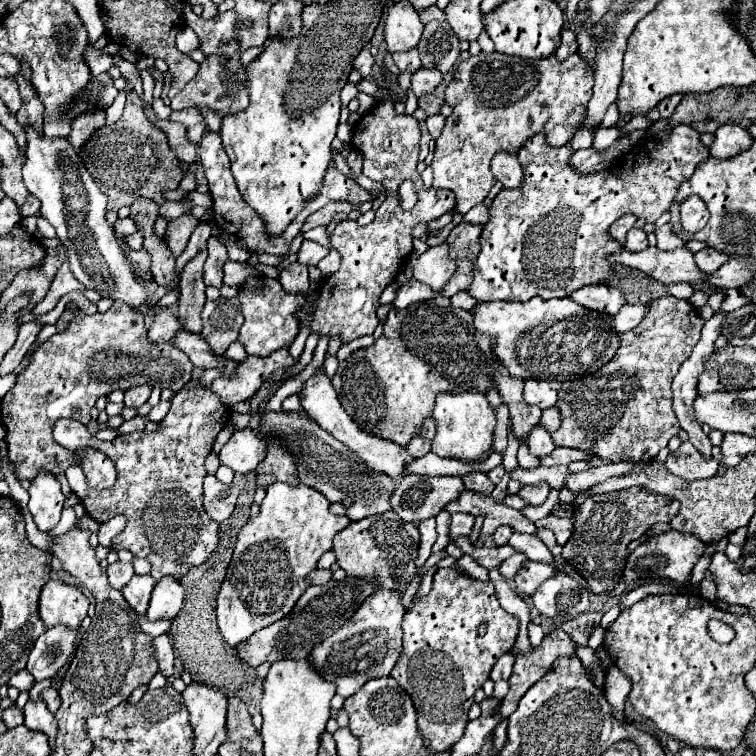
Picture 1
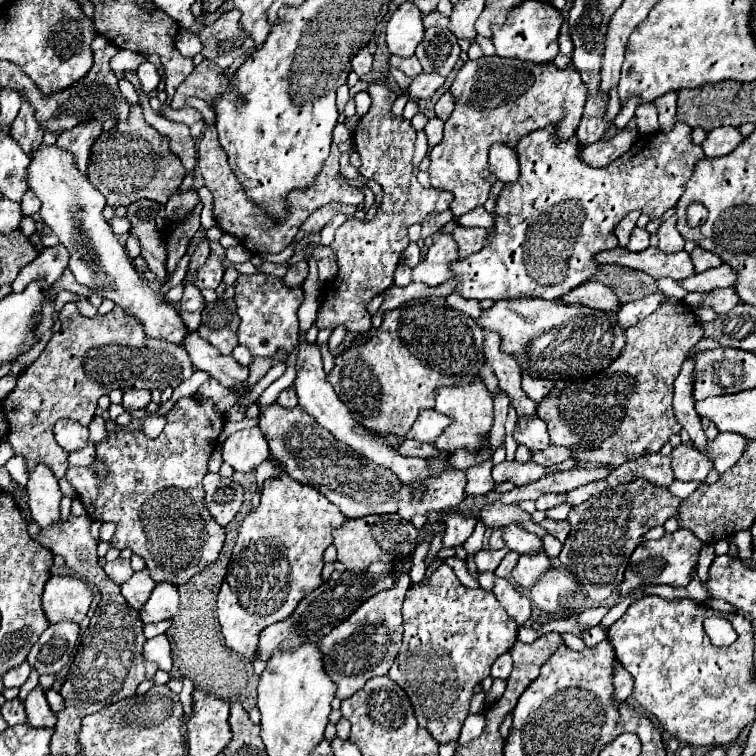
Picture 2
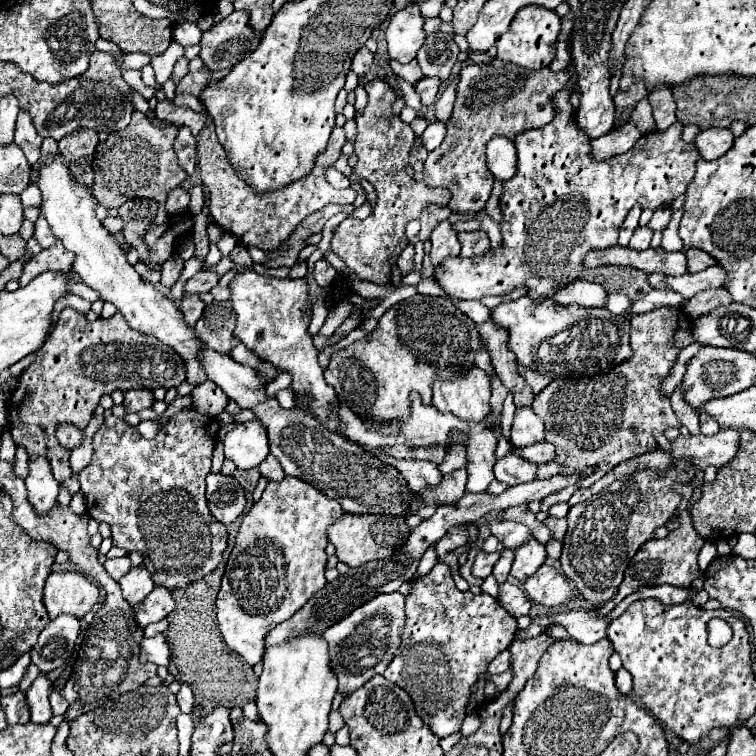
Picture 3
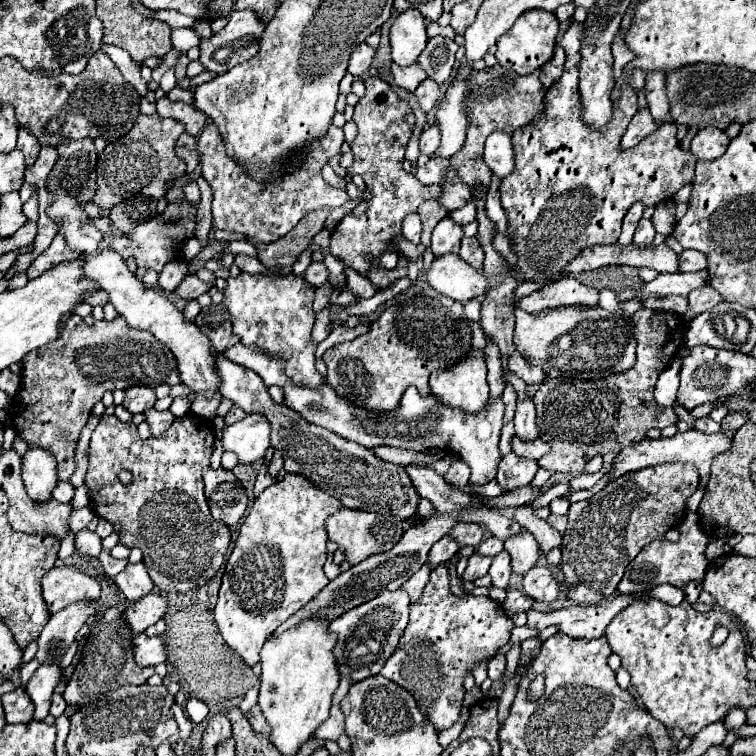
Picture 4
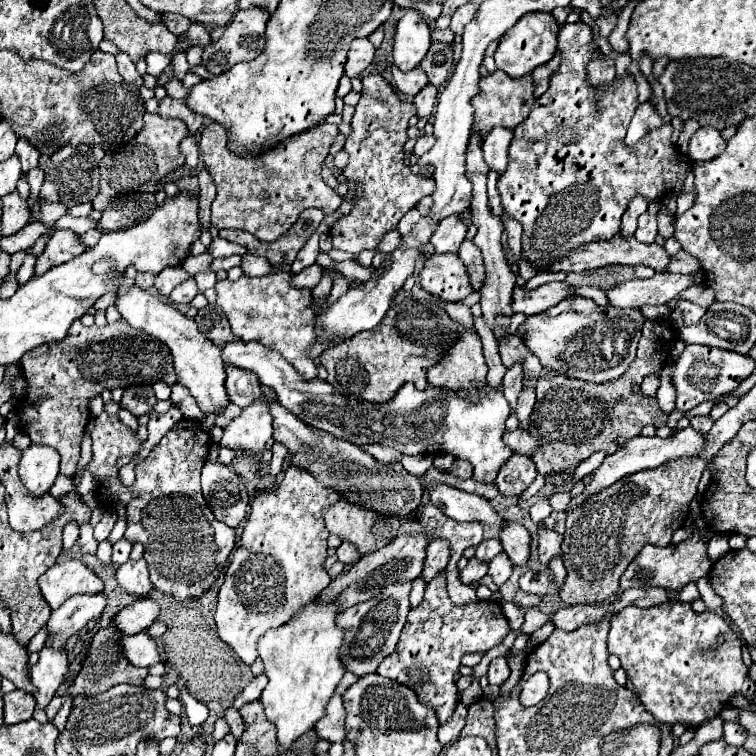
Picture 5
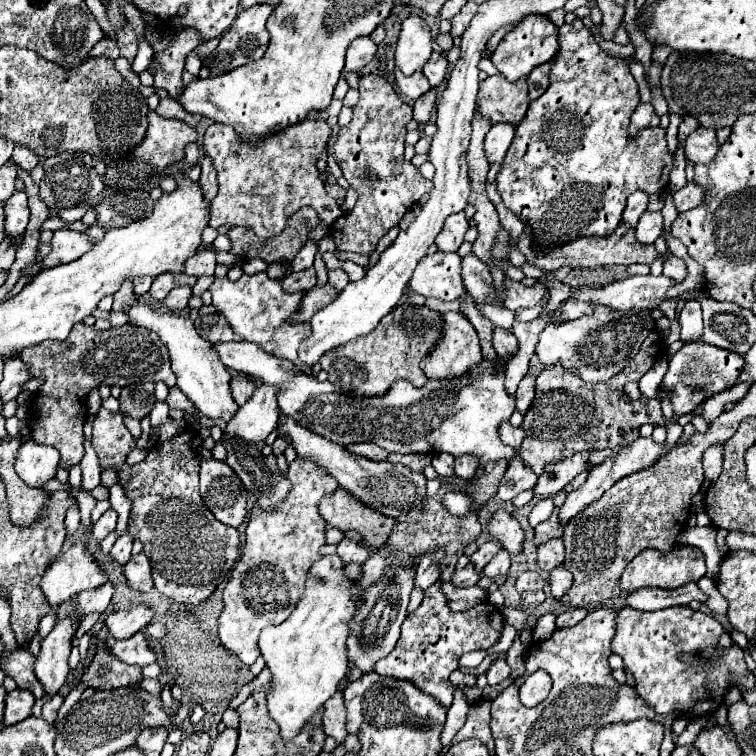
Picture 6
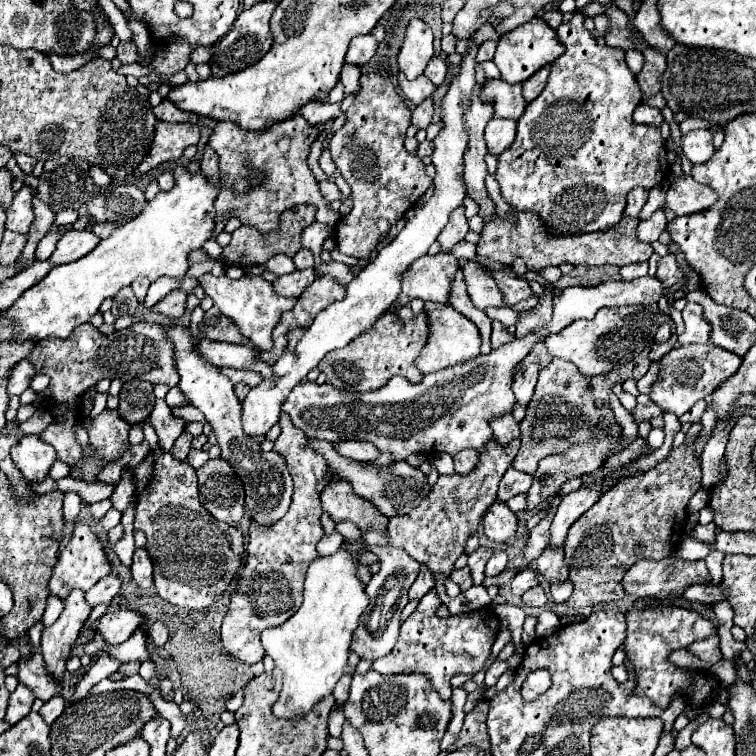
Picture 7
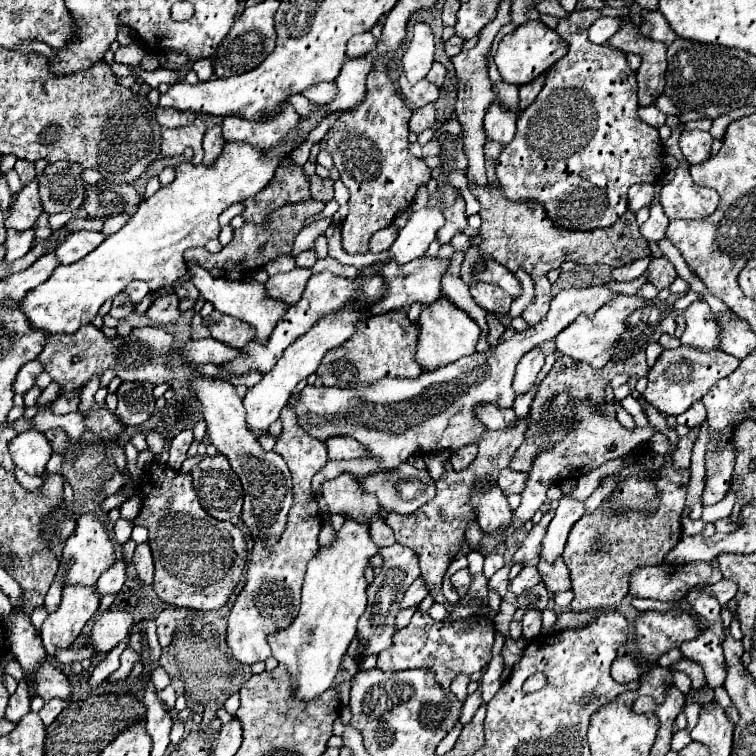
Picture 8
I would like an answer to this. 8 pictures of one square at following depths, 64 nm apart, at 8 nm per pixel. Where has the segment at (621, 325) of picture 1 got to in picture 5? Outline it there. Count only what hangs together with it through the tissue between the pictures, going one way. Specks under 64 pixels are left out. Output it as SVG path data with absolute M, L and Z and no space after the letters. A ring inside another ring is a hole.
M686 302L682 310L682 320L684 320L684 326L690 326L690 324L698 324L700 318L704 316L704 308L694 304L694 302Z

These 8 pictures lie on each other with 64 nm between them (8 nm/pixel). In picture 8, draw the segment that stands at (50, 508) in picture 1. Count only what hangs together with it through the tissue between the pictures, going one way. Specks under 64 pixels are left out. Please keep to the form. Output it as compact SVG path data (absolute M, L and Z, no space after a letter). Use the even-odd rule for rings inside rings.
M26 430L14 436L8 442L8 450L14 464L32 476L42 476L46 470L46 462L52 456L52 446L38 430Z

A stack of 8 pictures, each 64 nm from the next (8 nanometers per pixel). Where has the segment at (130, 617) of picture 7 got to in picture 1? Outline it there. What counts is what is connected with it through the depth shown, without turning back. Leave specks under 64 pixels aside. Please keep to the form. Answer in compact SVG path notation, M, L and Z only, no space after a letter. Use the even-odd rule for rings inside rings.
M166 576L154 586L146 618L148 620L160 620L160 618L172 620L182 608L182 600L184 600L184 588L180 586L180 582L172 580L172 576Z

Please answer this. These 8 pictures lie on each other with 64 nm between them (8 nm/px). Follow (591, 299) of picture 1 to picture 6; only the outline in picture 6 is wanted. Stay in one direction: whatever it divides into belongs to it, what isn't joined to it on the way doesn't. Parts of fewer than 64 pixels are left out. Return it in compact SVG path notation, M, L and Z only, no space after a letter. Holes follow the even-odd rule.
M504 276L504 290L506 290L506 296L504 296L504 308L508 310L518 310L518 308L532 308L536 304L542 302L544 294L548 292L546 286L542 286L540 282L536 282L534 286L526 286L522 282L514 282L510 280L508 276Z

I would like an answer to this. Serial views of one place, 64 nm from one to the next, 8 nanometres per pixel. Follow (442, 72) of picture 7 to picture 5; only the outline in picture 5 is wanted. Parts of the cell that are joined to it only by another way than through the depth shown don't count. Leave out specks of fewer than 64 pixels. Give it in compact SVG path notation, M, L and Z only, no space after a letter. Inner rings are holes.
M432 42L428 56L422 60L420 68L426 72L432 86L442 84L448 78L448 72L452 68L452 46Z

